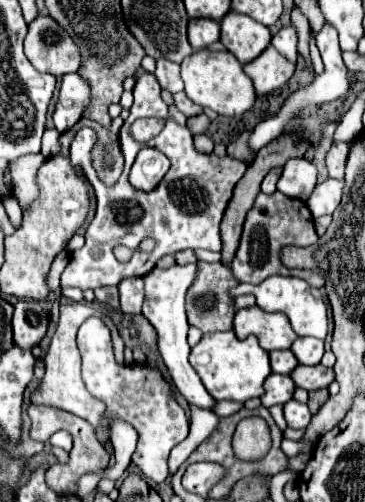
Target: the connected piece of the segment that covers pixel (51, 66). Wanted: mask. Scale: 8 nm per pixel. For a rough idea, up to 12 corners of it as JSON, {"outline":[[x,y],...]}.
{"outline":[[52,17],[30,23],[24,53],[54,77],[80,67],[78,45]]}

